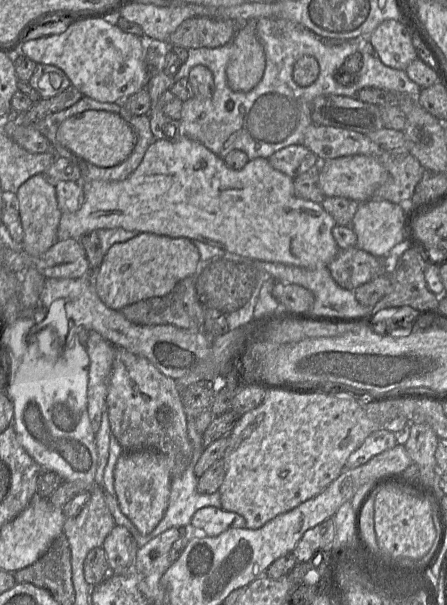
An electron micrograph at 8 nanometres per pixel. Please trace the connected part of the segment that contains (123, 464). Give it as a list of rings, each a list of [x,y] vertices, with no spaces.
[[[151,449],[124,451],[115,466],[114,488],[121,512],[129,518],[140,534],[150,534],[163,518],[169,502],[169,459],[161,452]]]

